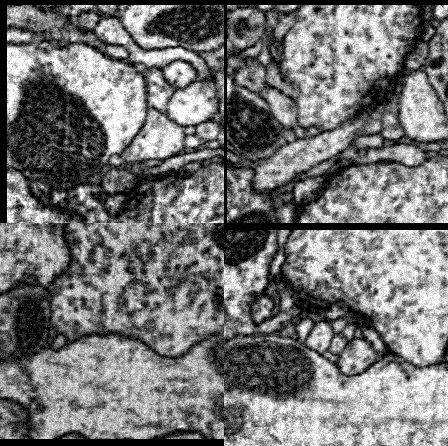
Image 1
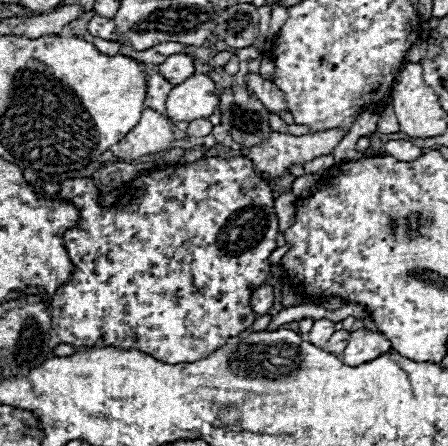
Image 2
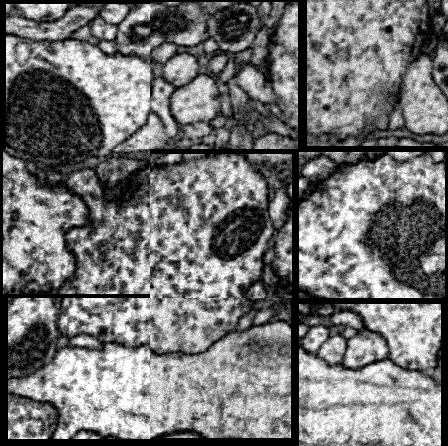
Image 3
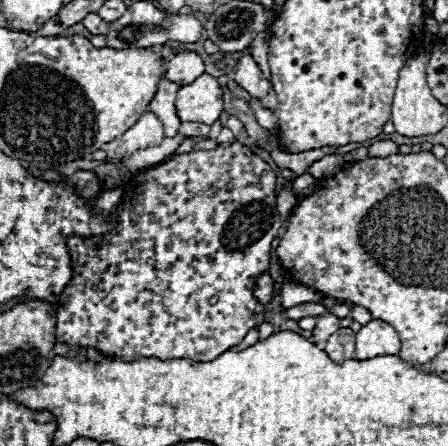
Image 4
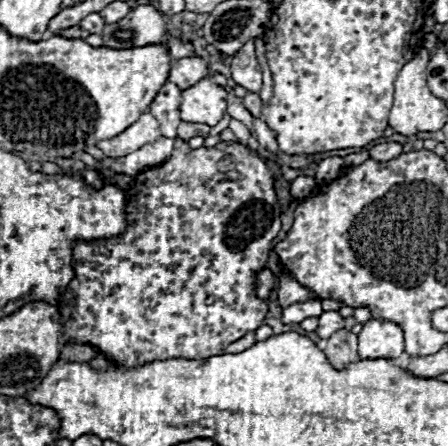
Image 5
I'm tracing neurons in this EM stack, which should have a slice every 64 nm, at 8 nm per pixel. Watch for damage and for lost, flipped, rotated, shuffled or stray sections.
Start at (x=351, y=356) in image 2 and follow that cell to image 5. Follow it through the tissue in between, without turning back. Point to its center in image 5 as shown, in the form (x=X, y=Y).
(x=379, y=339)

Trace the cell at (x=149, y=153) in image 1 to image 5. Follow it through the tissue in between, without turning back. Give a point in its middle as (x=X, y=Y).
(x=146, y=131)

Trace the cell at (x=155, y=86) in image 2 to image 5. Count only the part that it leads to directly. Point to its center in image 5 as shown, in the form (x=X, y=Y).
(x=166, y=108)

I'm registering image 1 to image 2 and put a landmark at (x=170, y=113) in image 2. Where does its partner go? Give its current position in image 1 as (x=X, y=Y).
(x=177, y=117)

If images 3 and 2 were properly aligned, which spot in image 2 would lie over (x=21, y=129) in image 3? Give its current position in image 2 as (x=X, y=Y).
(x=16, y=126)

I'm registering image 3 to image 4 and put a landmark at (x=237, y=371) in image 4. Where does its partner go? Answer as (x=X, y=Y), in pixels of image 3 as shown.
(x=228, y=362)

